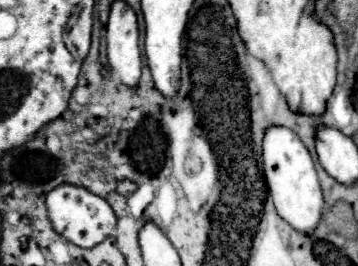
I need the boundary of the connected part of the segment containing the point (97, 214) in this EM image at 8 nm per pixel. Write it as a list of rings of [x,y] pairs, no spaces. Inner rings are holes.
[[[60,184],[54,192],[46,195],[48,218],[54,230],[64,236],[68,242],[80,248],[92,248],[104,242],[116,230],[116,214],[112,212],[110,204],[97,195],[94,195],[82,186],[74,184]],[[58,218],[58,220],[56,220]]]

